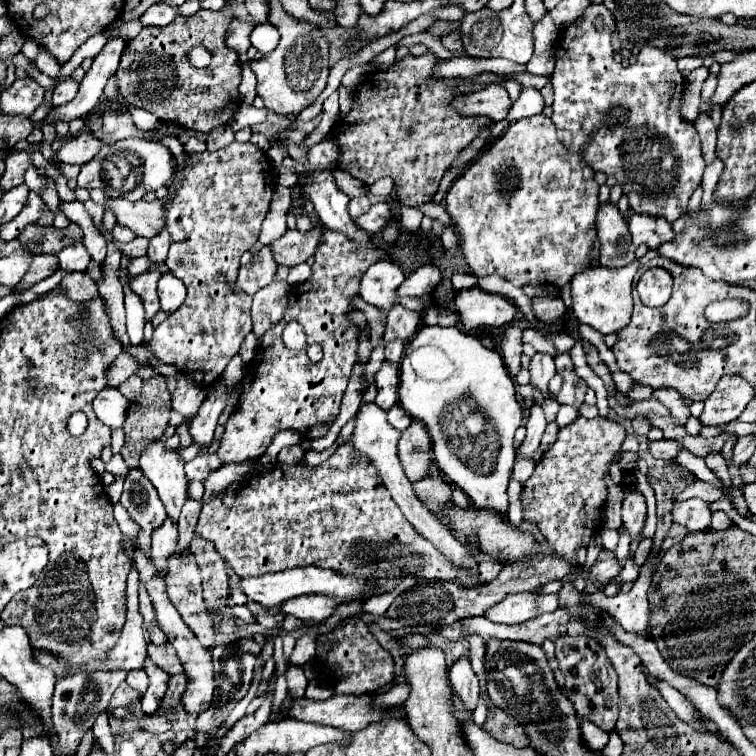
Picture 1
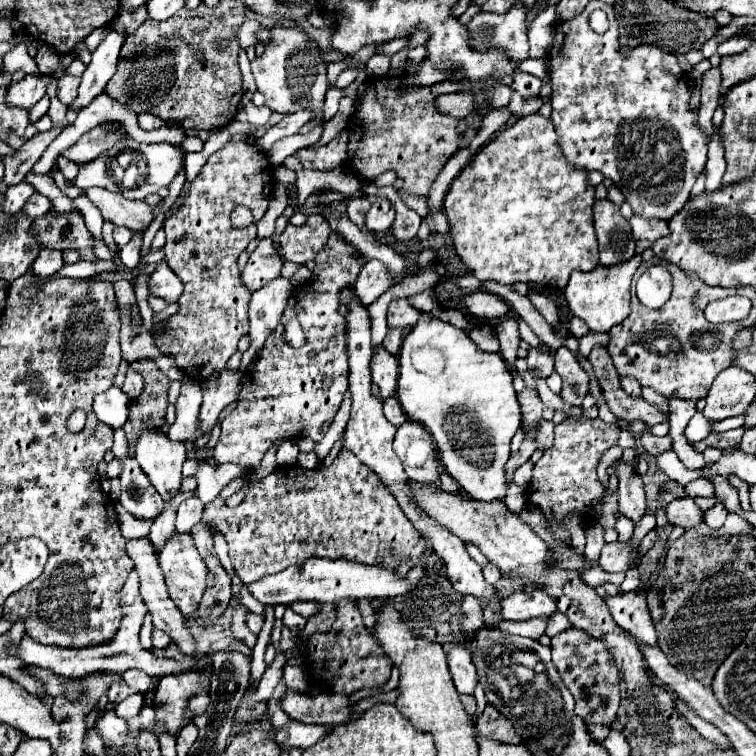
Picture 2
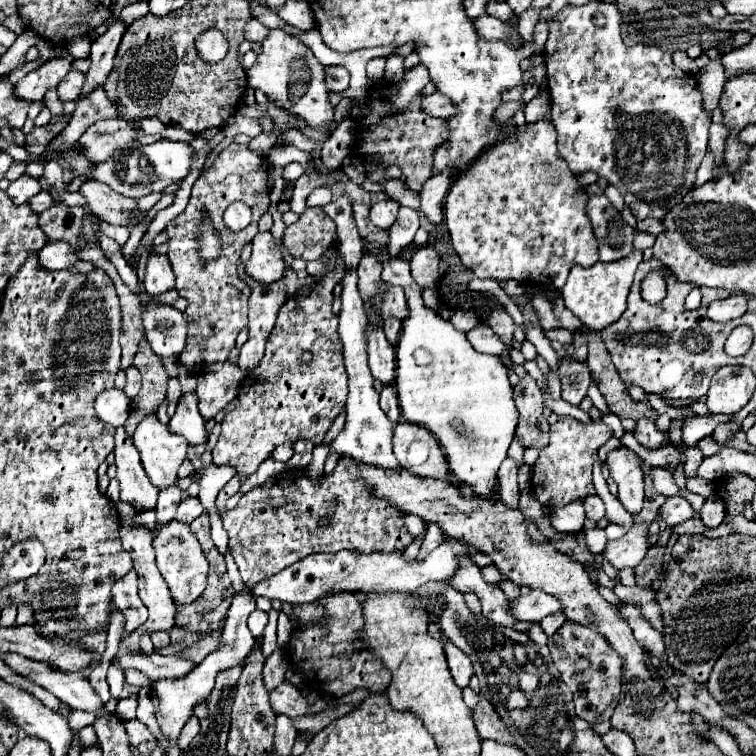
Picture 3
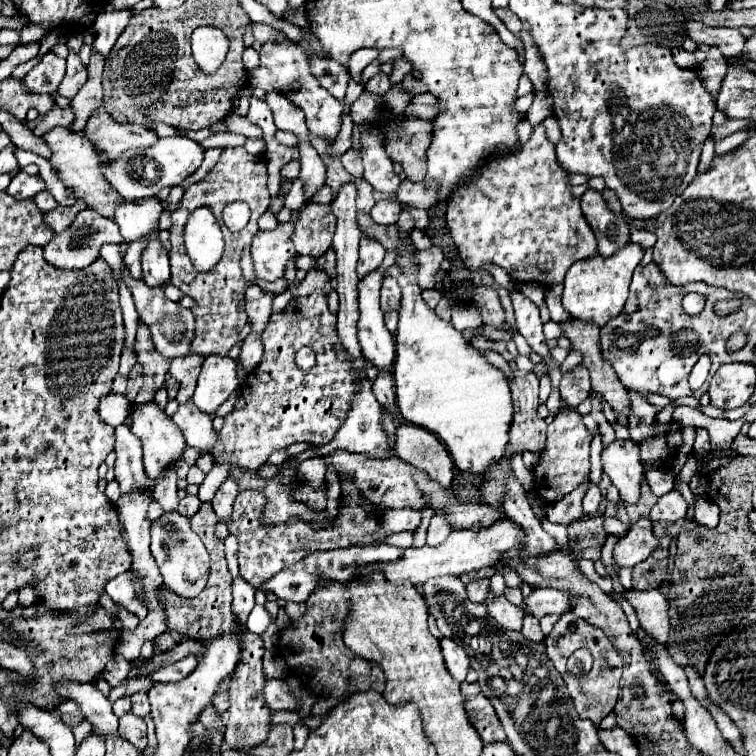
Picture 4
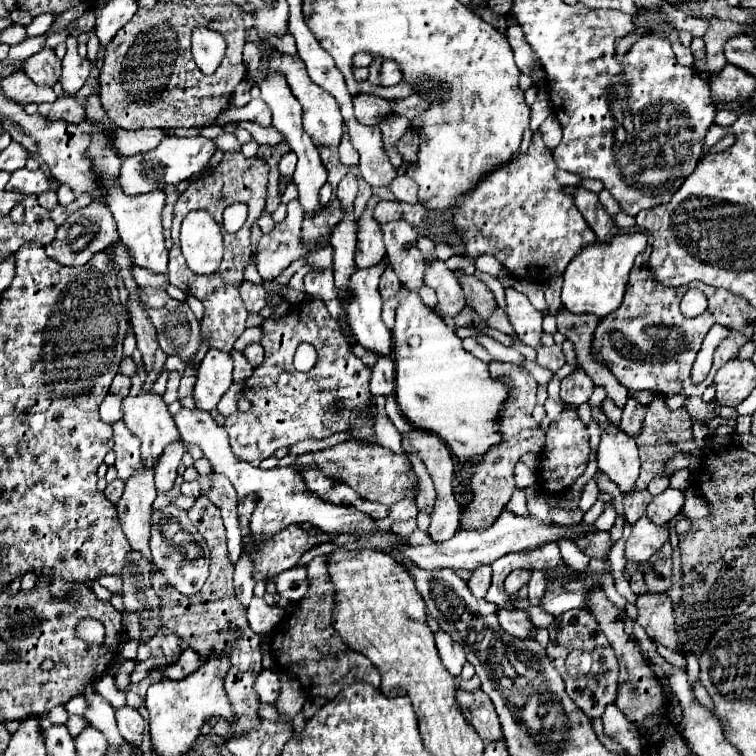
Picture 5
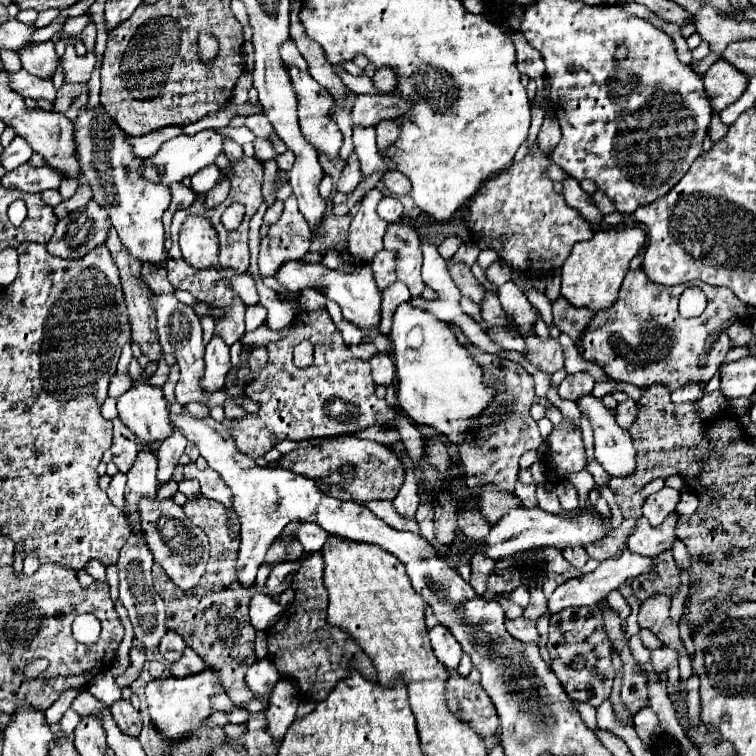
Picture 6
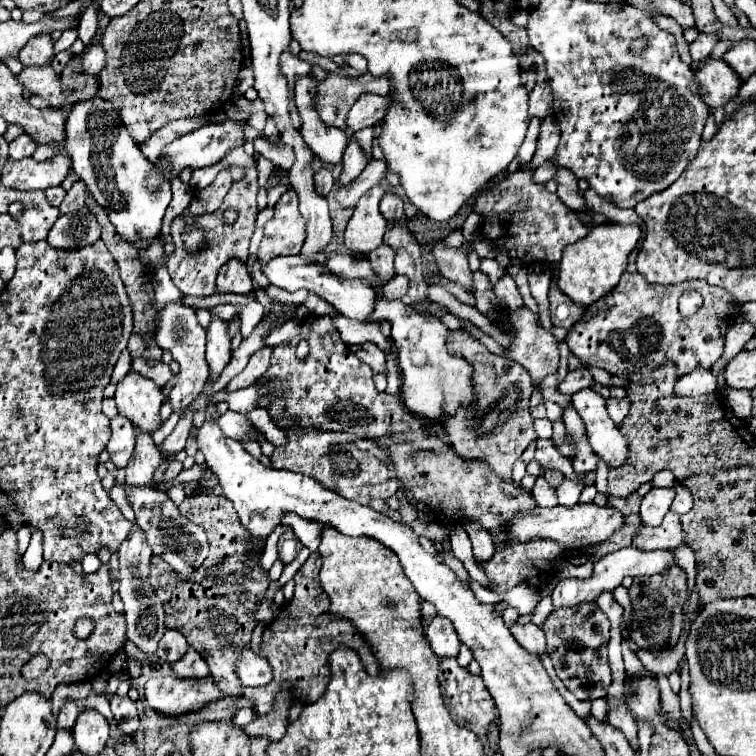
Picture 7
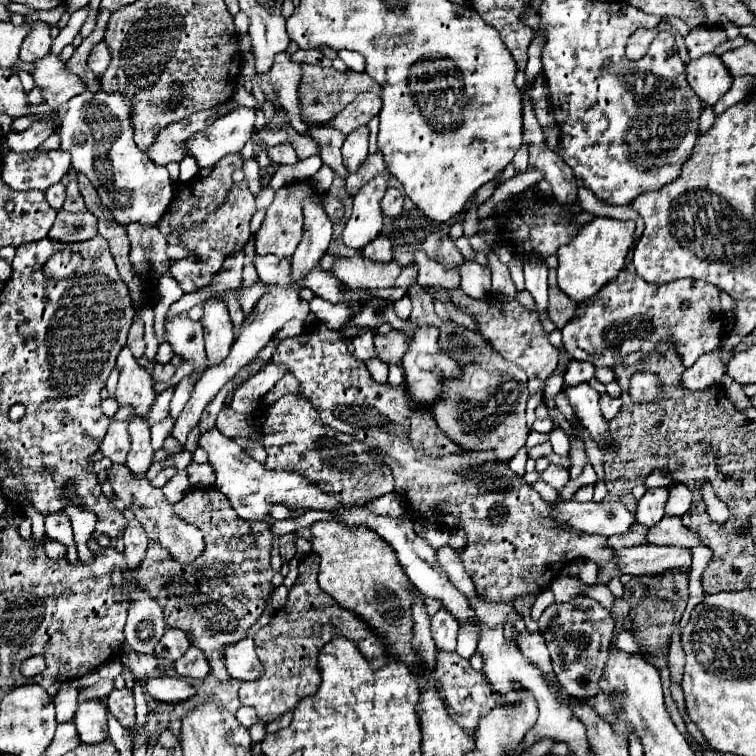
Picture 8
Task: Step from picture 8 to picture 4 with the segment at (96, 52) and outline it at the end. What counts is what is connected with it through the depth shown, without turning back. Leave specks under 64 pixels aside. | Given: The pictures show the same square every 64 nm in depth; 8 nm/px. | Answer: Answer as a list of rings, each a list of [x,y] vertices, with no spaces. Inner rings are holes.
[[[70,52],[70,54],[68,54],[66,64],[68,64],[66,76],[64,76],[64,80],[60,82],[58,92],[60,92],[64,98],[74,98],[74,94],[84,86],[86,78],[88,78],[88,76],[86,76],[86,66],[82,64],[82,60],[80,60],[80,56],[78,56],[76,52]]]

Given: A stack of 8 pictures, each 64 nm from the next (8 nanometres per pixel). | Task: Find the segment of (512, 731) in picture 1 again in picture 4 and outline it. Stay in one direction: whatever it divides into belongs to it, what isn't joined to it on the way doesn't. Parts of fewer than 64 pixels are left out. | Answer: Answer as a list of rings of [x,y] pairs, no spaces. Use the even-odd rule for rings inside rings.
[[[484,694],[468,698],[464,702],[464,708],[466,708],[468,720],[472,722],[472,726],[476,728],[476,732],[480,734],[484,742],[506,742],[504,728],[500,726],[494,706],[490,704],[490,700]]]

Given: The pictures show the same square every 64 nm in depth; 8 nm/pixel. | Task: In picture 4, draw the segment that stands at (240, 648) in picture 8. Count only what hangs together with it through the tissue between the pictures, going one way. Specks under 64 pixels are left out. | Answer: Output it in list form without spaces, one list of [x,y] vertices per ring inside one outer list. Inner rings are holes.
[[[276,678],[266,680],[262,694],[264,694],[264,700],[270,710],[296,710],[294,698],[288,692],[286,682],[282,682],[282,680],[276,680]]]

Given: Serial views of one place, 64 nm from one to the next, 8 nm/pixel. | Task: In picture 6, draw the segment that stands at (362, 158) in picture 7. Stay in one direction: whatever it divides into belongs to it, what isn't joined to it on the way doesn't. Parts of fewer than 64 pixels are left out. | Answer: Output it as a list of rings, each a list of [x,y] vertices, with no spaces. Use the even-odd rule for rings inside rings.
[[[352,152],[352,154],[348,156],[348,160],[346,160],[346,166],[344,166],[342,174],[340,174],[340,180],[338,180],[336,188],[338,188],[340,192],[346,192],[346,194],[350,194],[350,192],[356,188],[356,184],[358,184],[360,180],[362,180],[360,160],[358,160],[356,152]]]

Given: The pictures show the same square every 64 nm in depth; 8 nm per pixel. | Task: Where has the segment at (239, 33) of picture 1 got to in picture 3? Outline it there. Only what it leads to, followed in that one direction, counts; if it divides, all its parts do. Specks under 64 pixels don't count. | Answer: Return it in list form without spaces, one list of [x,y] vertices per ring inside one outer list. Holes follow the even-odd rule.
[[[250,20],[248,26],[246,26],[246,38],[252,40],[252,42],[264,40],[264,38],[268,36],[268,32],[270,32],[270,30],[268,30],[264,24],[260,24],[258,20]]]

